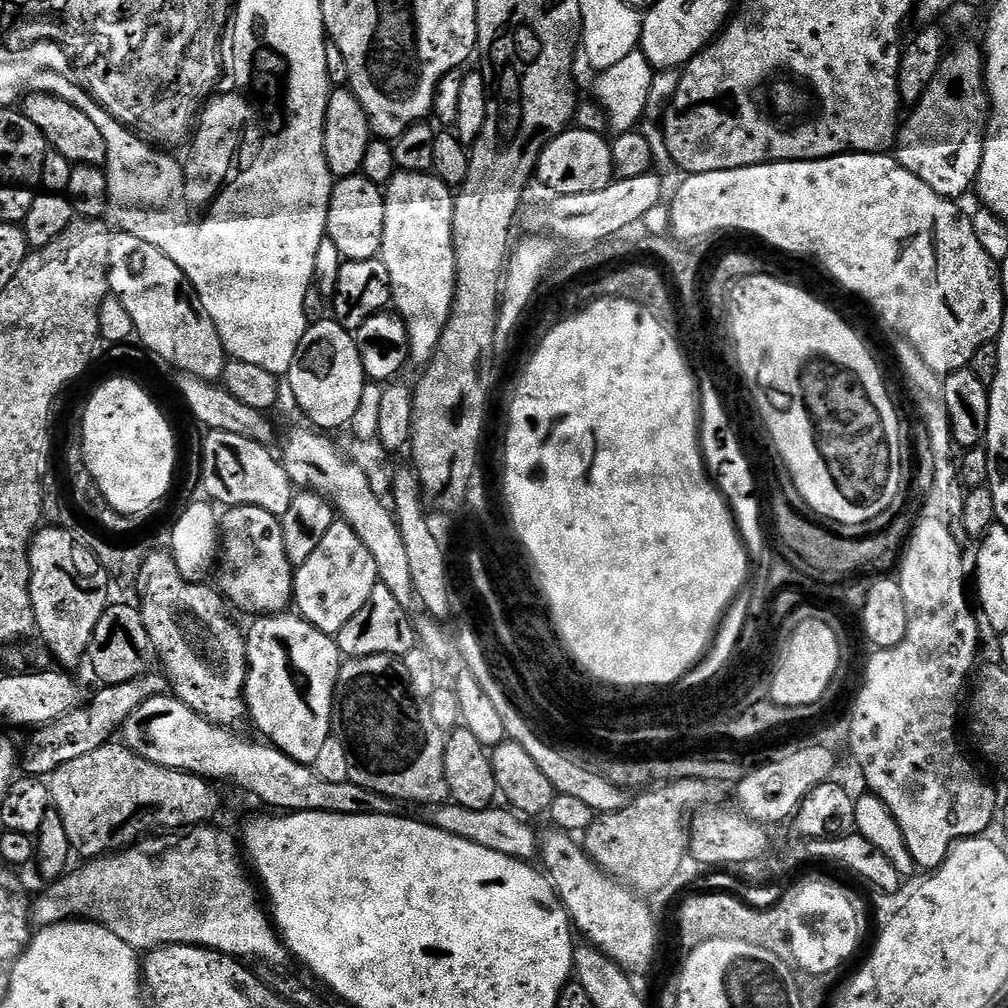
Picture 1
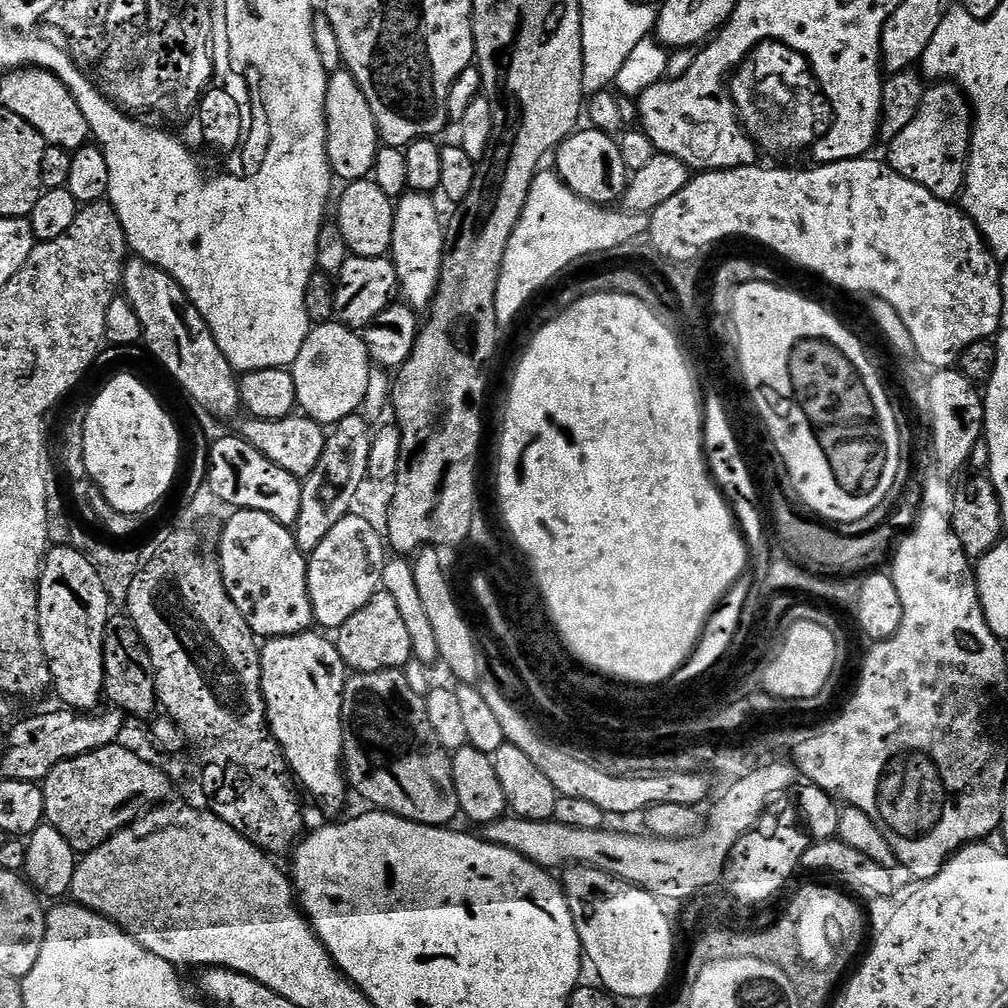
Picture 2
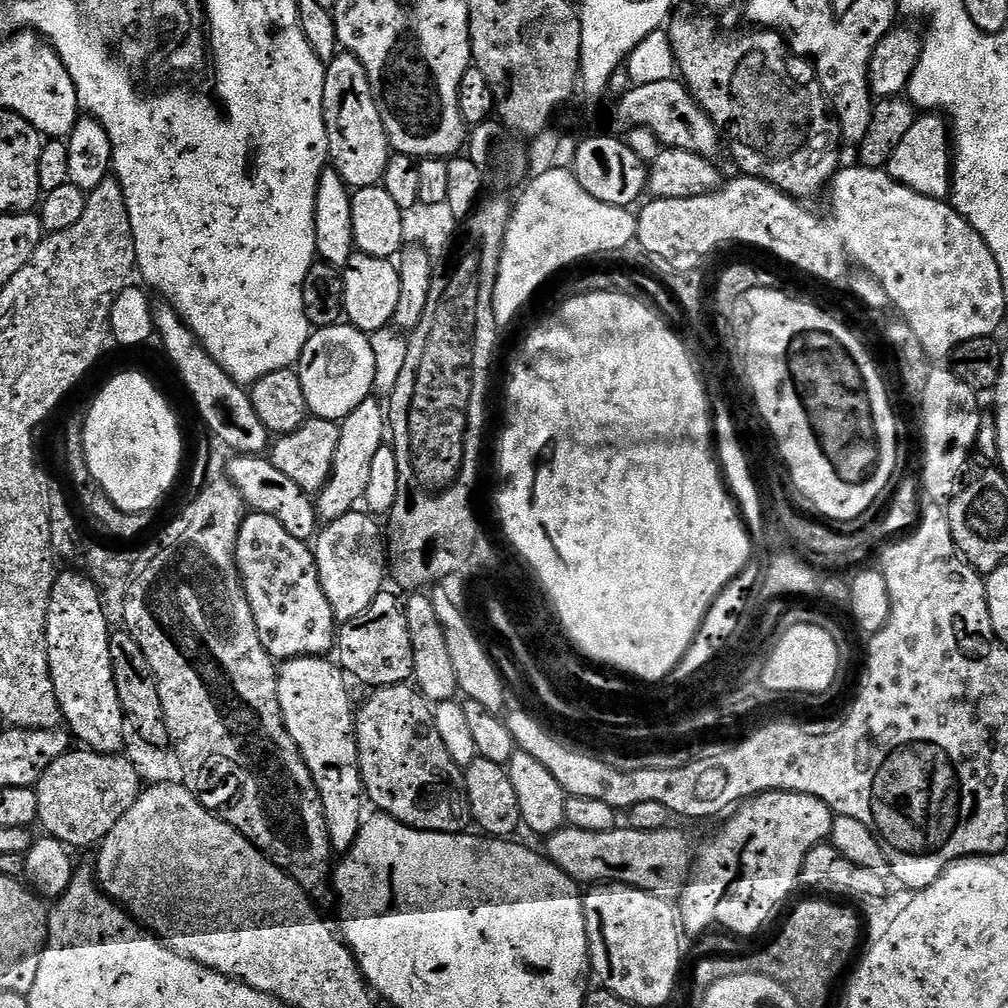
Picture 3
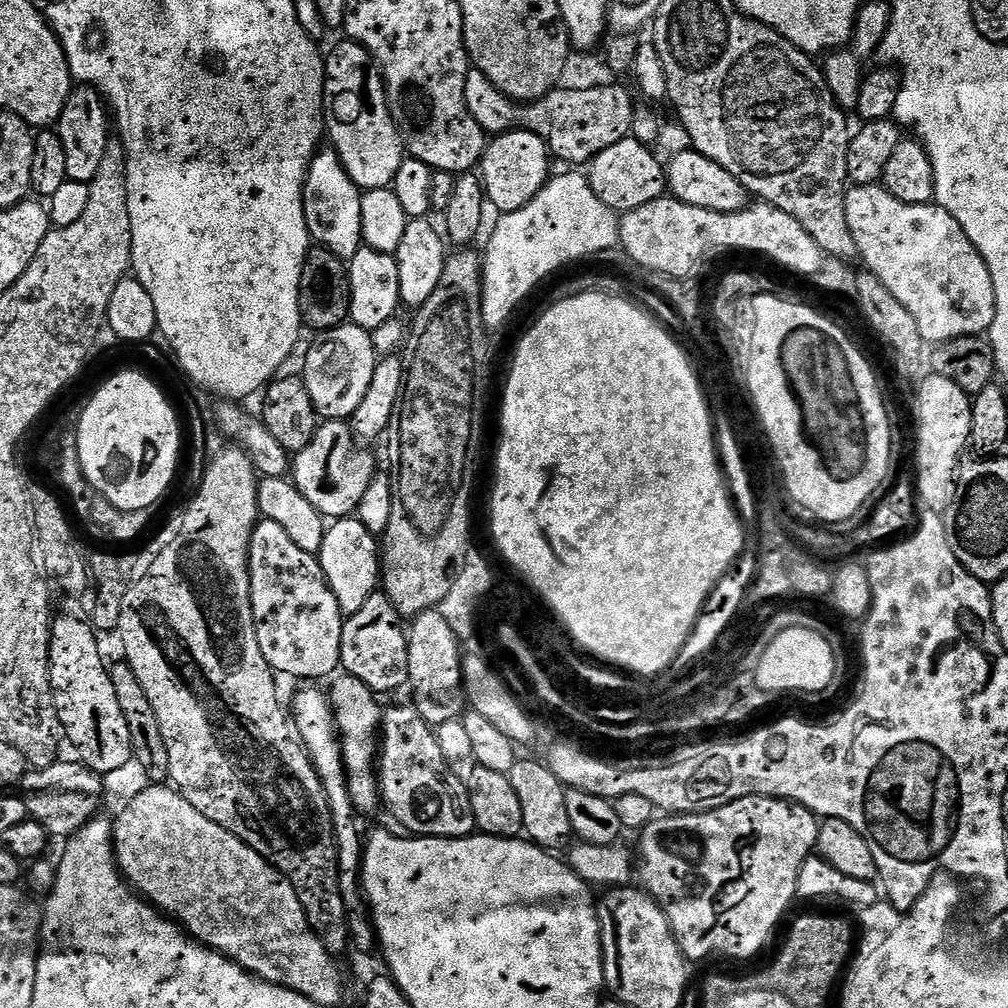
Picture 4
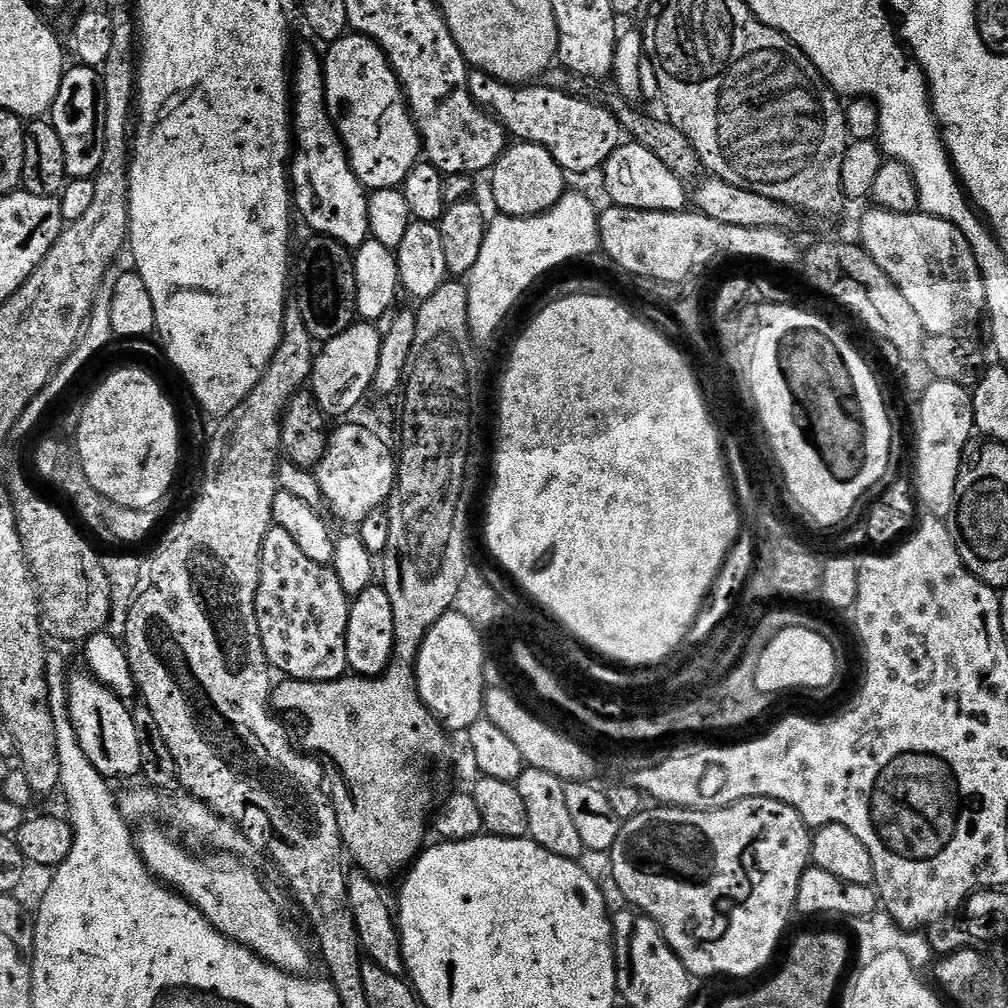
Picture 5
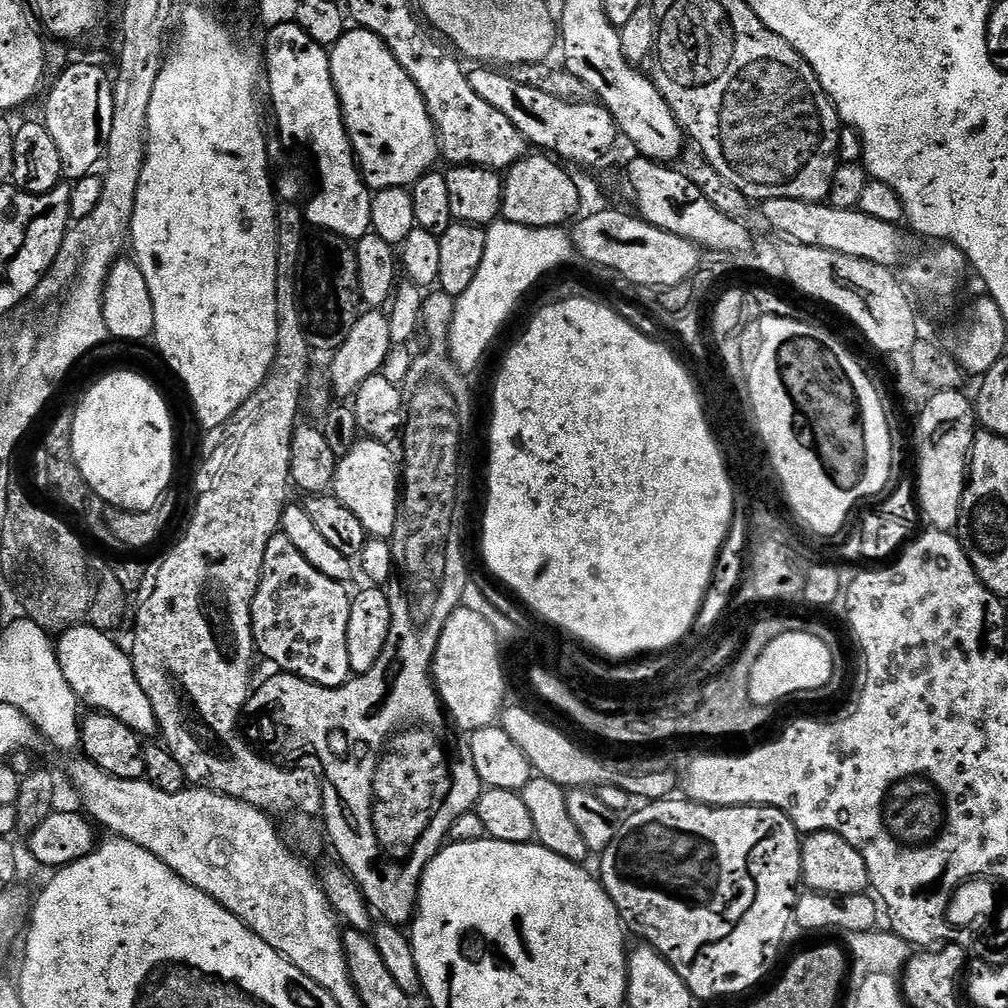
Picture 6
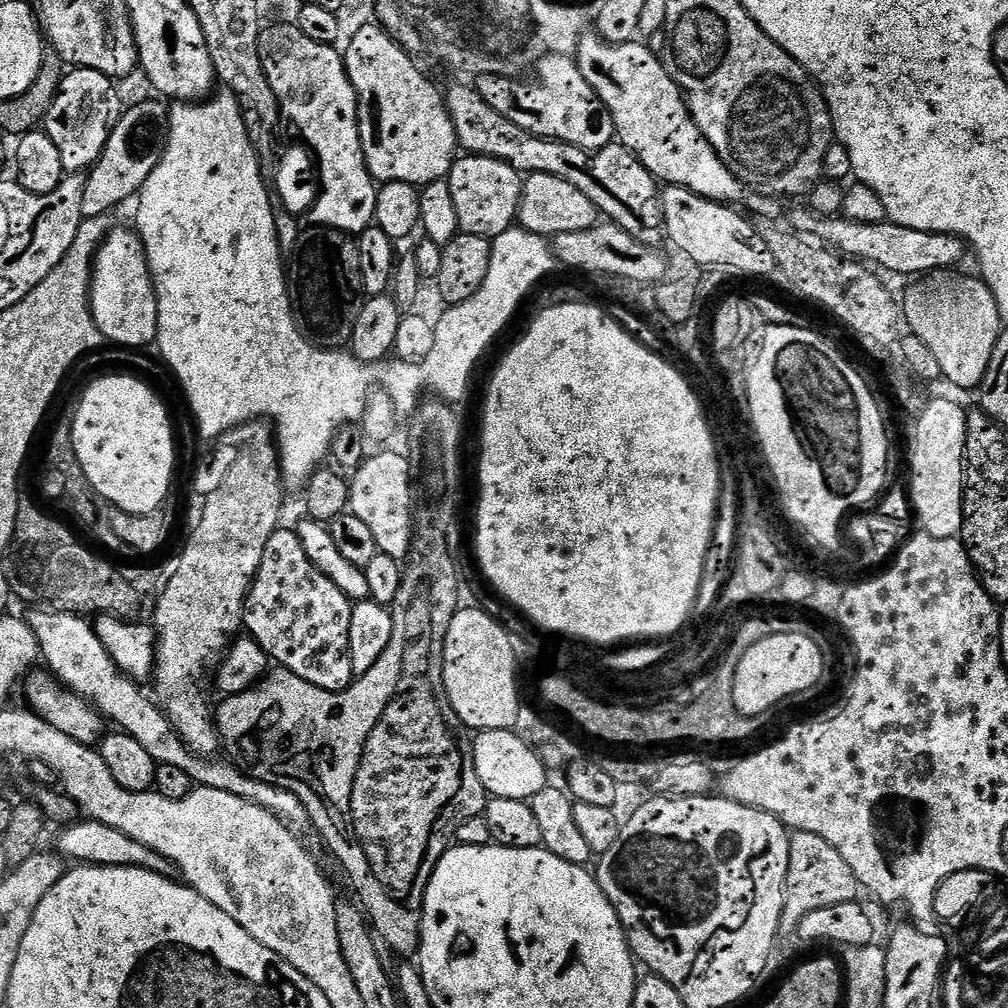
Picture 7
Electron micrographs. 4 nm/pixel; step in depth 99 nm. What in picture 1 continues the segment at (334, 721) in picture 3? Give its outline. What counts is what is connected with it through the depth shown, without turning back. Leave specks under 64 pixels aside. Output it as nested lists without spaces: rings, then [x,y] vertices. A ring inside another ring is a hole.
[[[291,611],[279,612],[277,616],[262,616],[253,619],[251,623],[252,629],[247,629],[246,632],[248,677],[244,687],[248,716],[264,735],[261,737],[273,748],[282,750],[290,758],[294,758],[294,762],[315,765],[315,760],[323,754],[324,747],[328,744],[328,736],[333,735],[332,703],[342,663],[340,648],[333,637]]]

